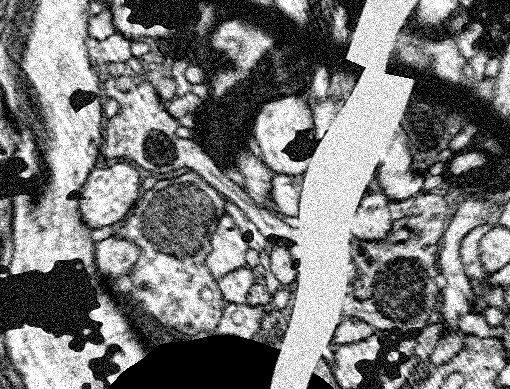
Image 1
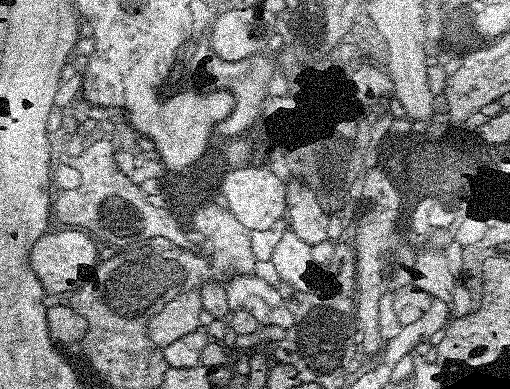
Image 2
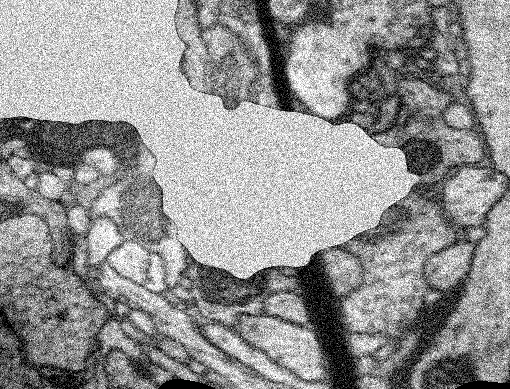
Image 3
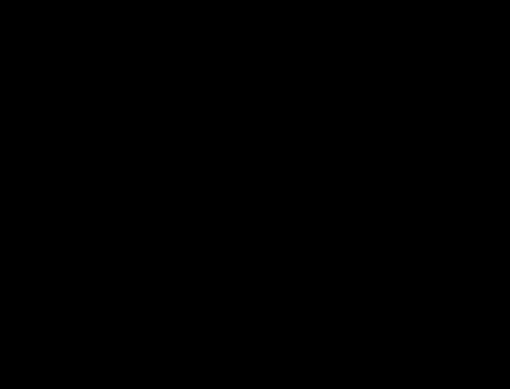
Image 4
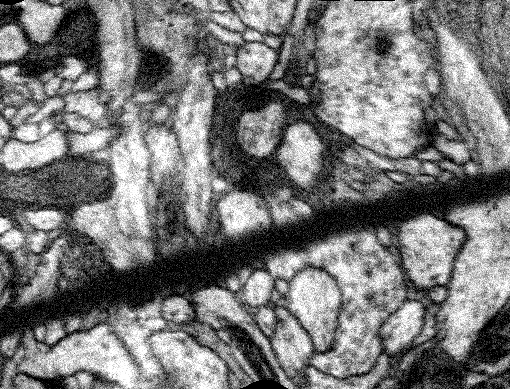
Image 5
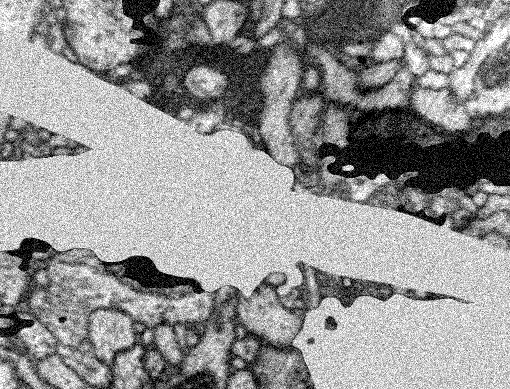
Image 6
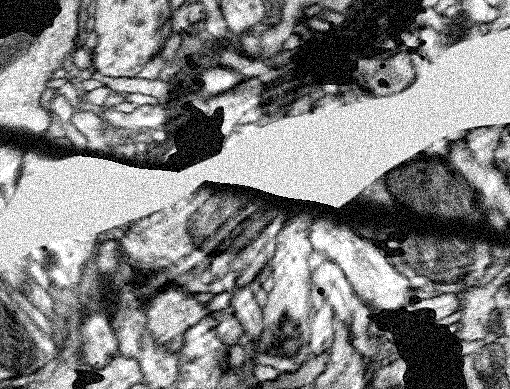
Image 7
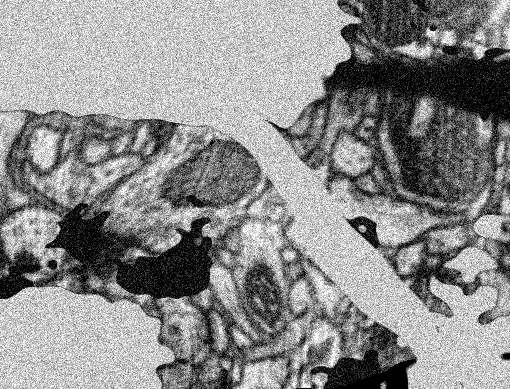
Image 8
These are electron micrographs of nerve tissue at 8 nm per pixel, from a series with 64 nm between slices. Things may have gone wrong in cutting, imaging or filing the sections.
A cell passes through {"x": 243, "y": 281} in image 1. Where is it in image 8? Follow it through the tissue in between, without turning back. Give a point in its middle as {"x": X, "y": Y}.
{"x": 187, "y": 335}

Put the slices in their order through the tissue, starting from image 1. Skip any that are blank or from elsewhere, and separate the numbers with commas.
1, 2, 3, 5, 6, 7, 8

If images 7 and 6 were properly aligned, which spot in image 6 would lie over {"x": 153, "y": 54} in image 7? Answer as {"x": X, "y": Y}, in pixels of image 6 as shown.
{"x": 135, "y": 51}

